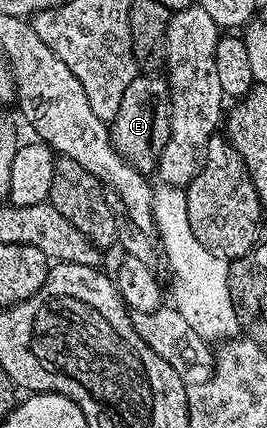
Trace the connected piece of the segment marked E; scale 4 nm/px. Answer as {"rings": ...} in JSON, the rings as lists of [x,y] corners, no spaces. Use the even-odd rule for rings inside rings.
{"rings":[[[139,73],[124,89],[120,109],[109,123],[110,140],[120,157],[143,173],[157,172],[164,145],[170,140],[170,84],[162,73]]]}

